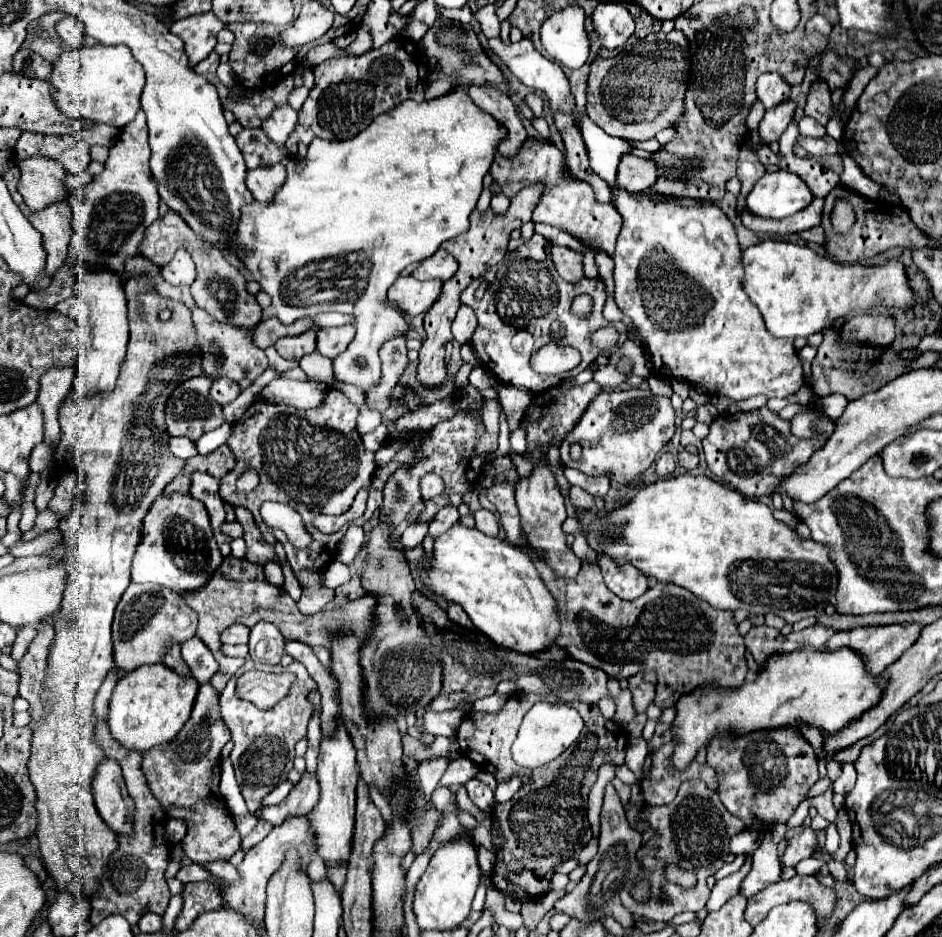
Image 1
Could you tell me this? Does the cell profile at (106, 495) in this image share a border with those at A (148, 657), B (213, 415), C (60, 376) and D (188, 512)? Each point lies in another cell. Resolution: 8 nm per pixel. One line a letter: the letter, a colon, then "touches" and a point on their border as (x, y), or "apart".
A: touches (112, 624)
B: touches (168, 400)
C: touches (59, 421)
D: touches (140, 535)

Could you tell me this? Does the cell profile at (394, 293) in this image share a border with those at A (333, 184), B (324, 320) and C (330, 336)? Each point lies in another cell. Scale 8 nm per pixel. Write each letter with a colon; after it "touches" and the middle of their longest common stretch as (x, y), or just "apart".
A: touches (390, 286)
B: apart
C: apart

